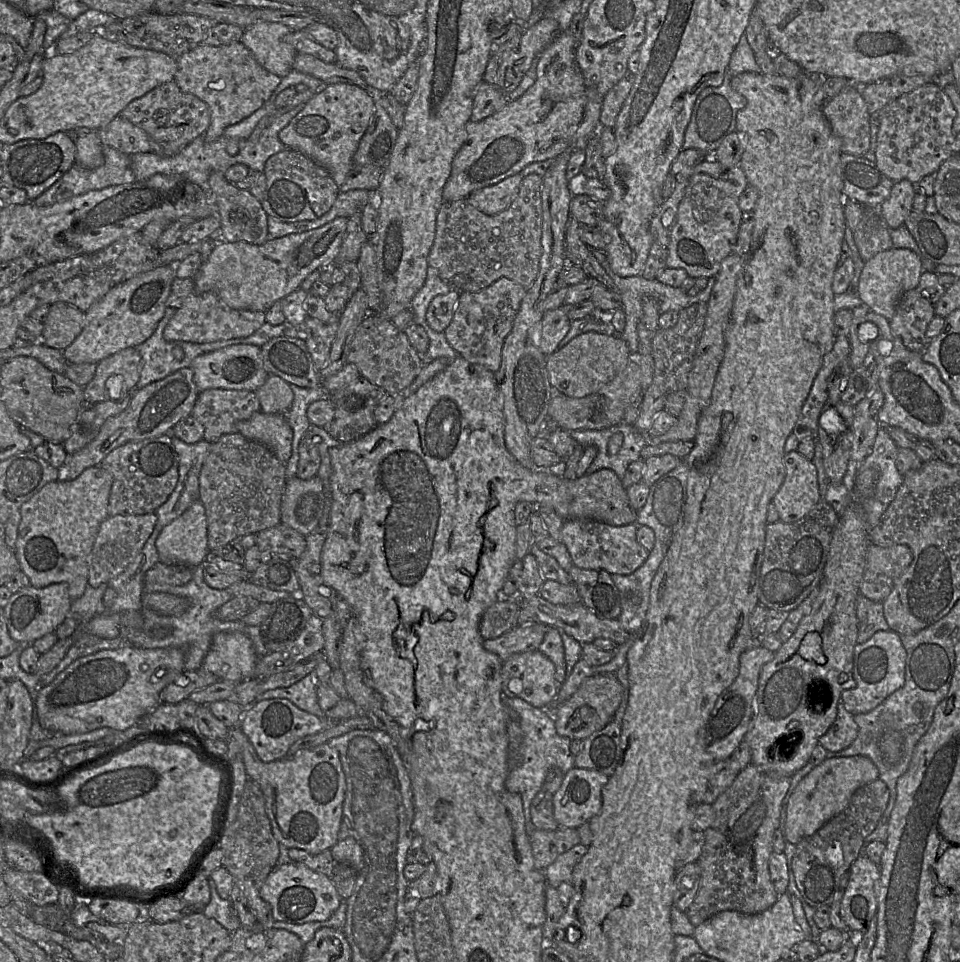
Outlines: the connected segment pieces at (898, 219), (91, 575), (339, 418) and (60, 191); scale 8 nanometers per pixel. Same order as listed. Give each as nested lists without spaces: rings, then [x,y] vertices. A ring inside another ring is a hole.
[[[909,180],[894,182],[889,197],[881,204],[879,212],[890,229],[903,226],[912,212],[915,184]]]
[[[155,512],[142,515],[114,515],[100,525],[88,565],[88,585],[98,587],[121,574],[142,550],[157,522]]]
[[[364,377],[329,392],[335,407],[333,420],[323,429],[341,443],[349,443],[370,432],[377,423],[374,410],[386,391]]]
[[[103,146],[103,156],[103,164],[95,169],[86,169],[75,163],[32,203],[39,207],[51,206],[89,191],[131,184],[136,181],[130,167],[130,155],[112,147]]]

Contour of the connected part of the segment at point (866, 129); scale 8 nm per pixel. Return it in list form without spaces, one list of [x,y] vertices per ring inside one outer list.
[[[845,88],[822,107],[822,112],[842,140],[842,153],[864,156],[870,148],[870,117],[859,88]]]

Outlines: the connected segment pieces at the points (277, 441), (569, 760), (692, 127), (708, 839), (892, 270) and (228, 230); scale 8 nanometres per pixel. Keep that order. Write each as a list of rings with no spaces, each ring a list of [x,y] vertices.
[[[262,411],[236,424],[237,433],[267,446],[285,464],[291,457],[293,431],[285,415]]]
[[[503,693],[502,703],[512,718],[507,728],[510,770],[505,780],[505,788],[509,792],[519,794],[522,798],[526,833],[531,842],[531,837],[537,829],[530,813],[534,797],[542,788],[551,769],[560,769],[566,774],[570,769],[576,767],[576,755],[571,752],[572,740],[557,733],[554,716],[547,709],[535,707],[519,697],[511,698]]]
[[[727,67],[720,86],[707,87],[699,93],[685,131],[682,149],[696,149],[703,155],[710,156],[723,139],[736,130],[737,113],[746,106],[747,100],[732,88],[731,79],[734,75],[735,73]]]
[[[750,763],[712,804],[715,819],[710,827],[704,830],[705,843],[696,861],[701,868],[700,888],[686,913],[694,927],[722,911],[757,914],[769,909],[777,901],[779,895],[770,880],[769,858],[773,852],[773,834],[780,825],[781,804],[790,782],[791,777],[766,774]]]
[[[892,248],[882,251],[865,262],[859,279],[857,295],[870,310],[890,320],[895,314],[901,296],[906,291],[917,287],[923,271],[920,258],[910,249]]]
[[[213,171],[209,176],[209,192],[215,204],[216,213],[221,221],[220,232],[215,238],[211,238],[215,244],[219,241],[239,242],[244,241],[252,244],[263,244],[269,238],[268,235],[268,214],[265,212],[262,203],[249,190],[238,188],[228,181],[225,174],[220,171]]]

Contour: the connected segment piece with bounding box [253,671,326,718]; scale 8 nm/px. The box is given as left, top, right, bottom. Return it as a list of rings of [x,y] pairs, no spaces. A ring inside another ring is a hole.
[[[313,671],[289,687],[265,691],[254,699],[253,704],[273,698],[285,698],[305,712],[319,718],[326,718],[318,704],[316,693],[317,684],[316,675]]]

